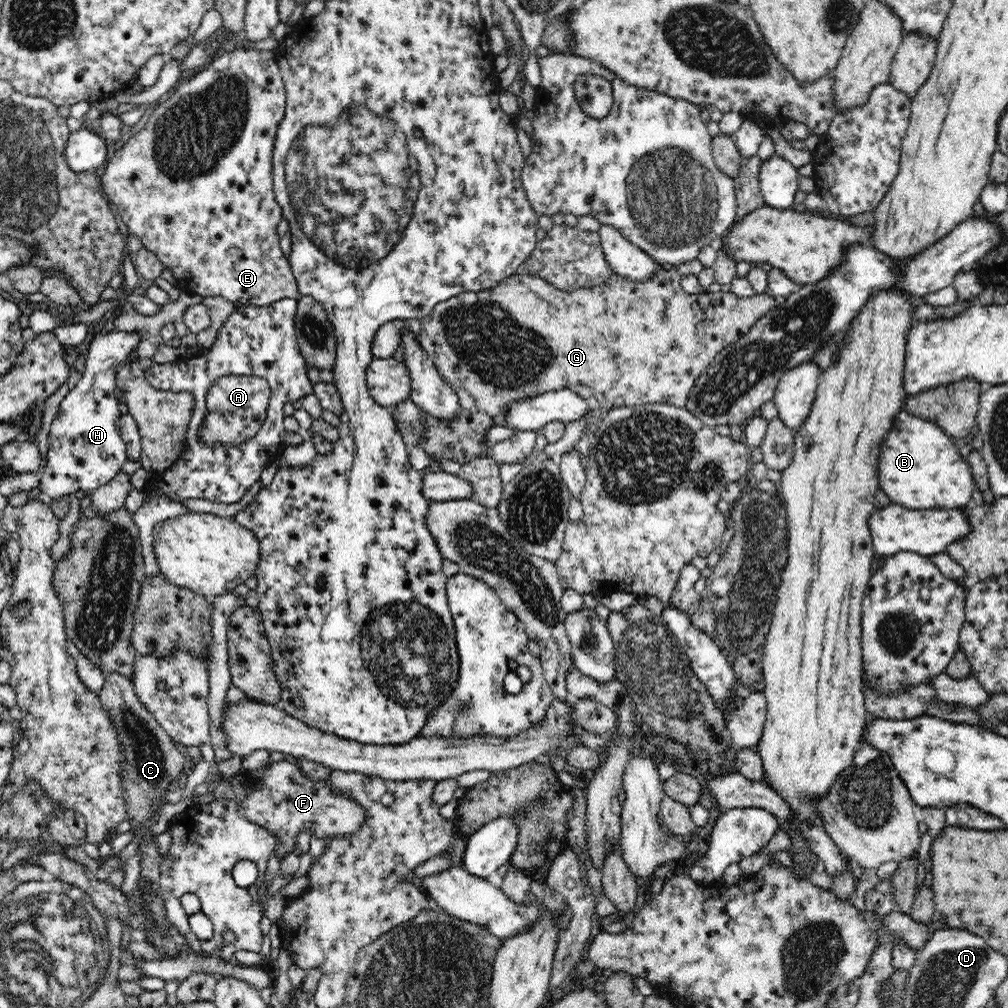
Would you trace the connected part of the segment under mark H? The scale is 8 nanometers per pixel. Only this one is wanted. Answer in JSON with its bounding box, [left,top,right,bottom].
[37,330,141,505]

